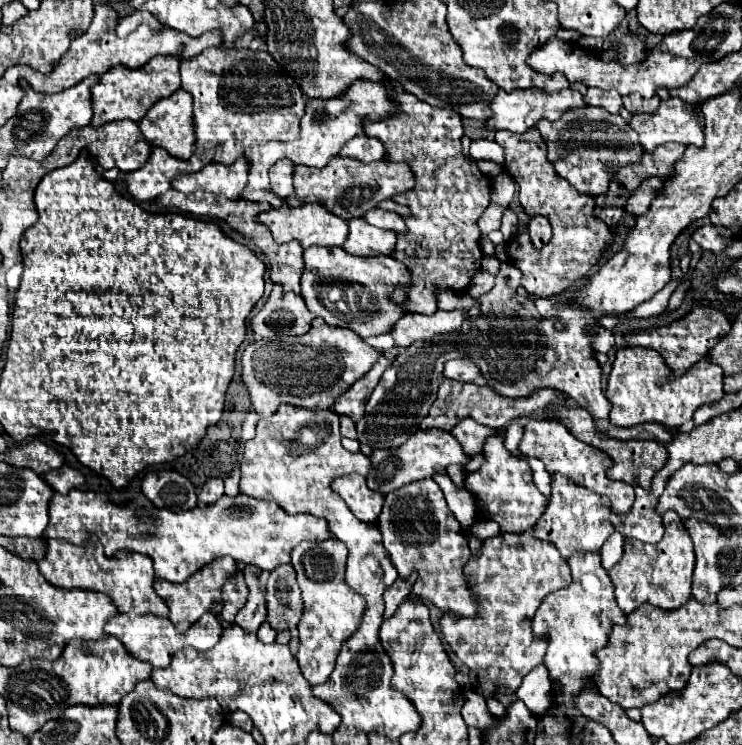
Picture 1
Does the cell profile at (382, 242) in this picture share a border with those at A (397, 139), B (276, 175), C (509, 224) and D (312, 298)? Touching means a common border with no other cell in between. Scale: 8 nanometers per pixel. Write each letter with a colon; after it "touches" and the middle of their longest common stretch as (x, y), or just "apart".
A: touches (395, 244)
B: apart
C: apart
D: touches (364, 257)

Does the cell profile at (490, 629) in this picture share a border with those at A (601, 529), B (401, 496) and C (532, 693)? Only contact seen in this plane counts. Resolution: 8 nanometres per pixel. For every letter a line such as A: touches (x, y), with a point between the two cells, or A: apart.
A: touches (553, 545)
B: touches (471, 593)
C: touches (525, 675)

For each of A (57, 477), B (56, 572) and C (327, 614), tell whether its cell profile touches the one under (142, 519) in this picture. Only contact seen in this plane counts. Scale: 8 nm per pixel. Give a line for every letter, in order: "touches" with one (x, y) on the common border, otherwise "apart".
A: touches (69, 490)
B: touches (104, 549)
C: touches (307, 541)

